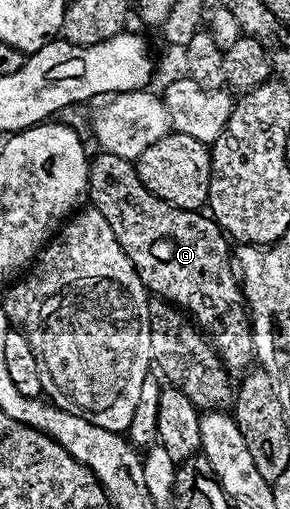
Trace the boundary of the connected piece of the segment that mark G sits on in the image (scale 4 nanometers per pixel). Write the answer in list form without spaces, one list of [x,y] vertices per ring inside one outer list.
[[[105,151],[91,156],[86,199],[114,229],[114,237],[124,246],[144,288],[186,309],[191,322],[208,337],[229,372],[251,368],[254,348],[248,304],[230,251],[228,255],[229,240],[211,214],[178,209],[162,201],[162,197],[154,197],[142,185],[133,160]]]

